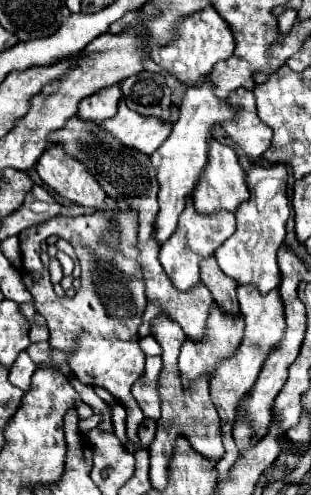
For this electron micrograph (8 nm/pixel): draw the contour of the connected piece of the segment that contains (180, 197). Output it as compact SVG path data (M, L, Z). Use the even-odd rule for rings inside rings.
M204 81L200 87L188 87L186 95L180 105L180 119L174 123L170 137L152 153L152 163L158 171L158 203L160 213L156 217L156 239L164 243L176 229L178 217L186 205L186 197L192 195L194 185L206 167L206 153L208 153L208 139L212 137L212 127L222 119L230 119L234 111L226 105L226 101L214 95L214 87L210 81Z

